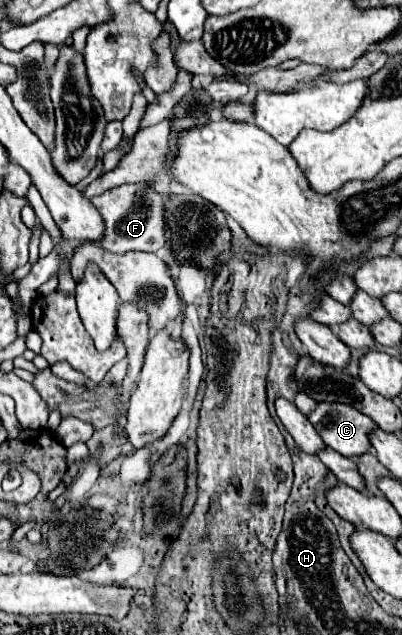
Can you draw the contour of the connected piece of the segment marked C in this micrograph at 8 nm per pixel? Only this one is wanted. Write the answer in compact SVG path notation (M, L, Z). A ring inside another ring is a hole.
M319 403L309 415L309 421L325 445L345 457L361 457L371 451L369 435L377 429L375 421L365 413L359 413L353 405Z

